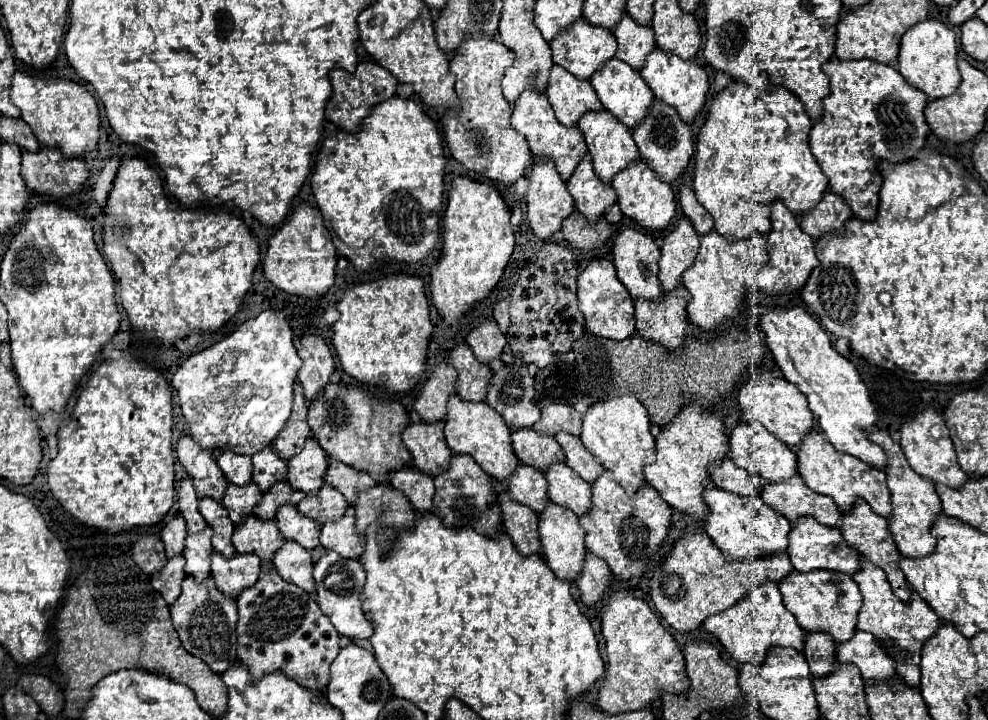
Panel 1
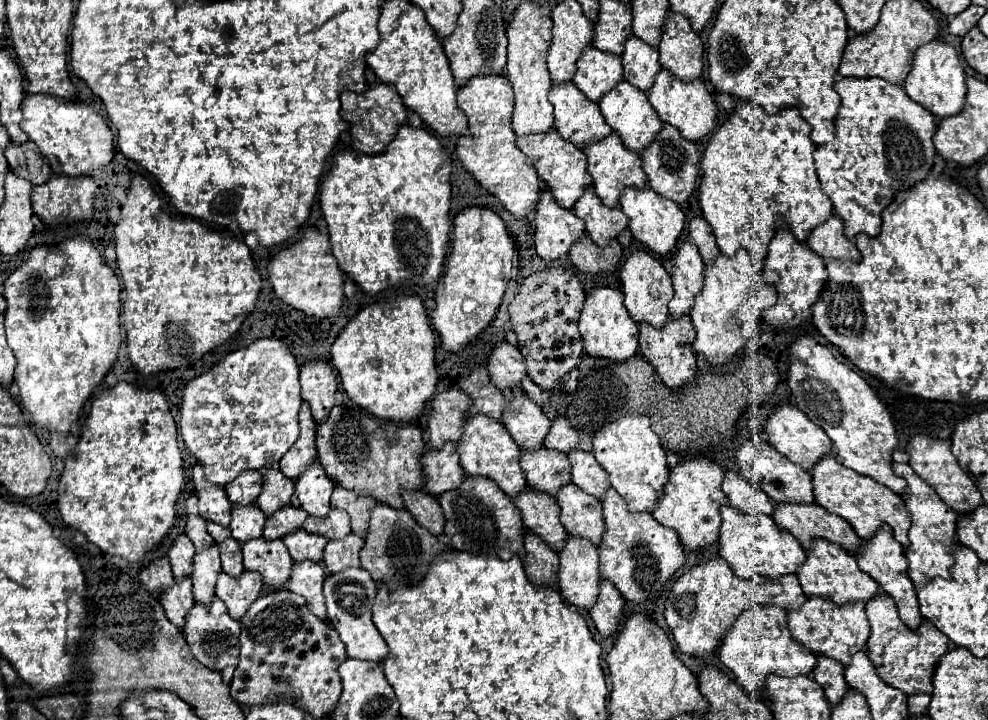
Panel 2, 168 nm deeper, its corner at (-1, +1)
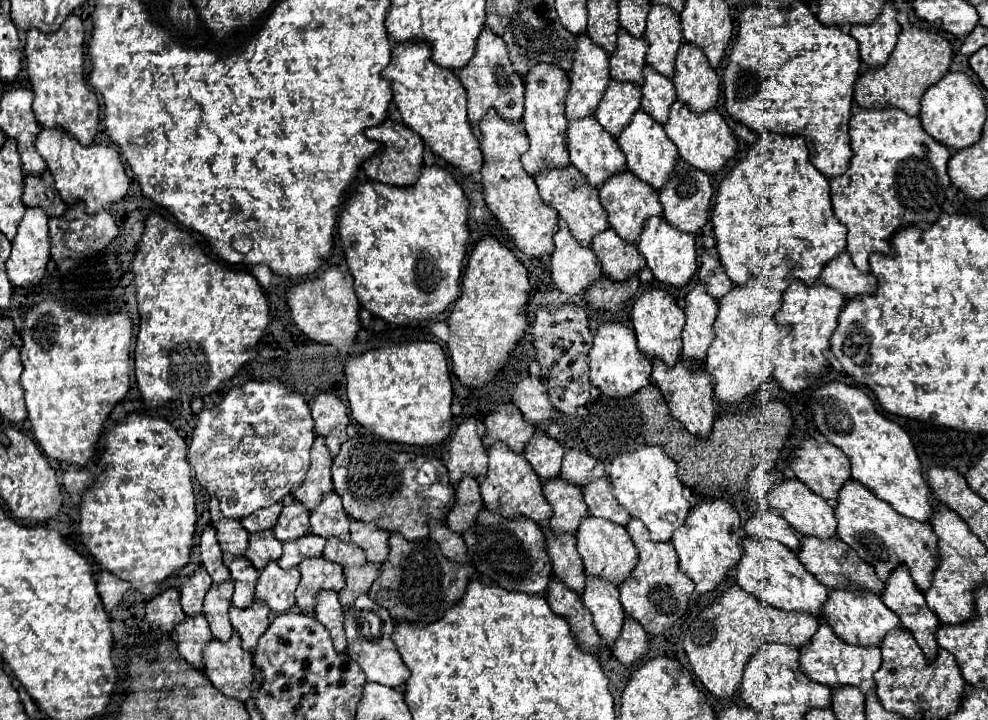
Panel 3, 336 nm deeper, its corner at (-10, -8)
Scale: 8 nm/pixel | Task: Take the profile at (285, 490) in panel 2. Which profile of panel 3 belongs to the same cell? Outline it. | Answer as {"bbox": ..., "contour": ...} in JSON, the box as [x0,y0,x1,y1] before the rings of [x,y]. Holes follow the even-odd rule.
{"bbox":[272,499,310,541],"contour":[[[292,499],[288,505],[282,507],[282,513],[272,527],[272,533],[276,535],[278,541],[288,541],[302,537],[304,533],[310,533],[310,523],[308,523],[310,511],[296,499]]]}

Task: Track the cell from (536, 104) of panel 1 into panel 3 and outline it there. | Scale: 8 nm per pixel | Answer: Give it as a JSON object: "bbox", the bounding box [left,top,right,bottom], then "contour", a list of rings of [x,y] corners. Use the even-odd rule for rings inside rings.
{"bbox":[534,165,608,245],"contour":[[[574,165],[544,169],[542,173],[534,175],[534,181],[540,189],[540,197],[544,199],[544,203],[552,205],[558,211],[560,219],[570,227],[572,235],[576,235],[576,239],[582,245],[590,245],[592,235],[596,235],[608,227],[606,211],[598,199],[598,189],[592,187],[586,181],[586,177],[578,169],[574,169]]]}

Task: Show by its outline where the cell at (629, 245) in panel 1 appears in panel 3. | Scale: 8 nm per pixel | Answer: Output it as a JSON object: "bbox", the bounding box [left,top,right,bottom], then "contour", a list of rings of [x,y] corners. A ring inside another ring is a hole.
{"bbox":[632,285,684,367],"contour":[[[646,285],[644,289],[646,291],[642,291],[632,303],[632,325],[638,337],[638,345],[642,353],[646,353],[646,357],[650,359],[660,357],[668,367],[672,367],[682,351],[680,331],[684,327],[684,311],[678,307],[672,293],[656,285]]]}

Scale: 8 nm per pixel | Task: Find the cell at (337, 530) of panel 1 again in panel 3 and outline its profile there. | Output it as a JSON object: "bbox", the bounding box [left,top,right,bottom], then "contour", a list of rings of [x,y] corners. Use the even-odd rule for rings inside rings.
{"bbox":[338,561,380,609],"contour":[[[366,561],[364,565],[358,565],[358,567],[354,567],[354,565],[344,567],[346,587],[342,591],[338,591],[338,597],[340,597],[340,603],[344,609],[348,609],[358,595],[362,595],[370,589],[372,581],[378,577],[378,571],[380,571],[380,565],[370,563],[370,561]]]}

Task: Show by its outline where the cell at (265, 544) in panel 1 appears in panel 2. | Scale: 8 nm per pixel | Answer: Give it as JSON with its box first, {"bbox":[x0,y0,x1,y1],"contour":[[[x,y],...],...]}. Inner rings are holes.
{"bbox":[243,538,293,590],"contour":[[[265,538],[243,544],[245,570],[259,572],[269,590],[279,590],[291,578],[293,558],[283,540],[267,542]]]}

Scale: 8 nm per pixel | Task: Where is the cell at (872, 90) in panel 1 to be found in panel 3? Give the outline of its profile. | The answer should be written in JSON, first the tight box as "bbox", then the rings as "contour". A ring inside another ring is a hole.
{"bbox":[830,107,950,271],"contour":[[[884,107],[880,111],[878,109],[854,111],[850,115],[850,147],[854,151],[854,157],[850,159],[846,173],[830,177],[830,197],[836,217],[848,227],[846,249],[852,255],[854,265],[860,271],[868,271],[870,253],[882,255],[892,253],[892,237],[896,231],[912,223],[934,221],[940,215],[946,187],[950,185],[950,177],[946,171],[950,151],[922,129],[918,117],[912,117],[896,107]]]}

